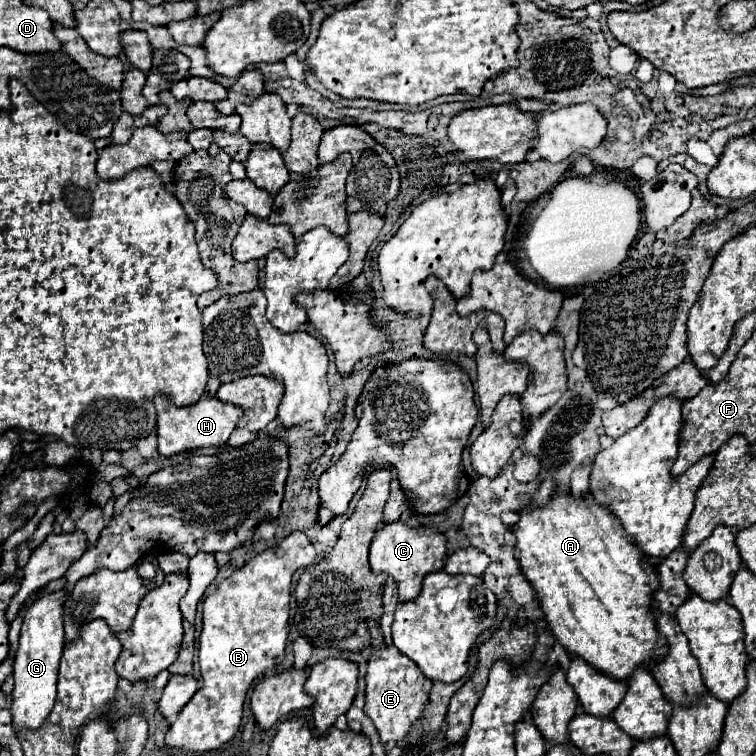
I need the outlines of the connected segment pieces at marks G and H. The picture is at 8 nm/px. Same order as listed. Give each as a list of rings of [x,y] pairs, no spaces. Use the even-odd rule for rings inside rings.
[[[64,591],[44,593],[24,613],[20,645],[14,659],[14,691],[12,691],[12,725],[14,729],[38,729],[50,715],[56,701],[58,665],[64,649]]]
[[[156,395],[154,399],[158,411],[158,453],[164,457],[176,455],[178,451],[194,451],[202,447],[220,447],[228,441],[230,433],[236,429],[238,419],[242,417],[242,407],[234,403],[224,403],[216,397],[200,399],[194,405],[178,407],[166,395]]]

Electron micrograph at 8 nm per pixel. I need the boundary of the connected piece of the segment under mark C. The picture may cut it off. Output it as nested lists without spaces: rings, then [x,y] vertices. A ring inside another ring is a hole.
[[[380,523],[370,545],[370,567],[374,573],[388,573],[396,579],[400,601],[414,599],[422,589],[422,579],[428,573],[442,571],[446,557],[446,537],[436,529],[412,527],[406,523]]]

